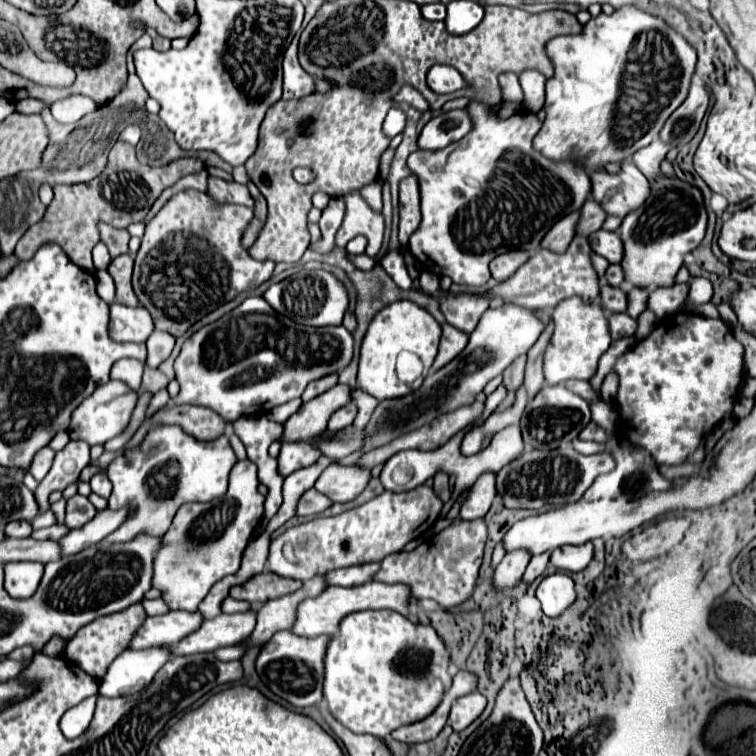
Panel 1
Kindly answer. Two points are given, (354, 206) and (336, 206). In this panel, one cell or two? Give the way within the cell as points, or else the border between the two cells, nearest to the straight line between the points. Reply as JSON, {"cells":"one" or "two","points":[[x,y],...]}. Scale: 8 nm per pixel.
{"cells":"two","points":[[336,247],[335,236],[337,230],[339,229],[339,226],[341,226],[341,222],[343,221],[345,215],[344,197]]}

